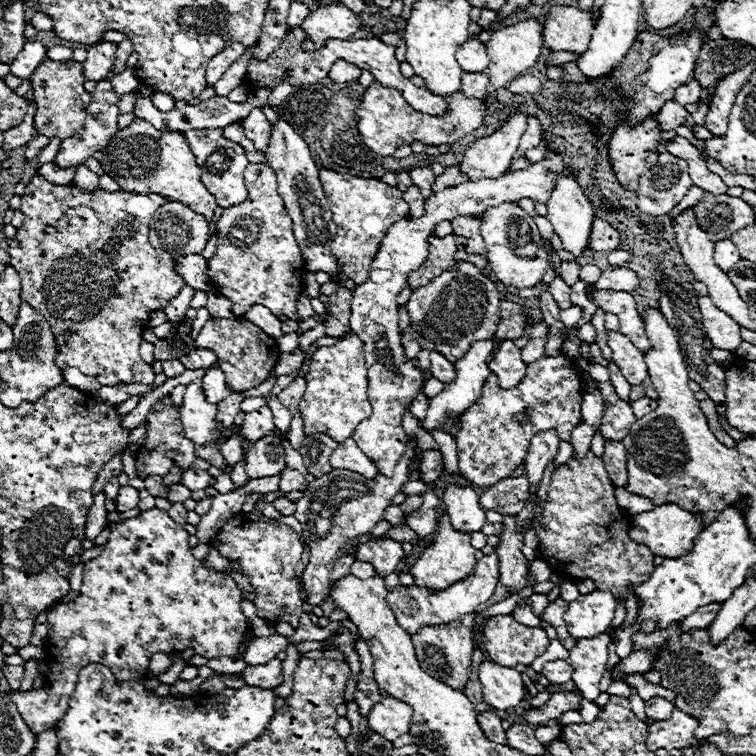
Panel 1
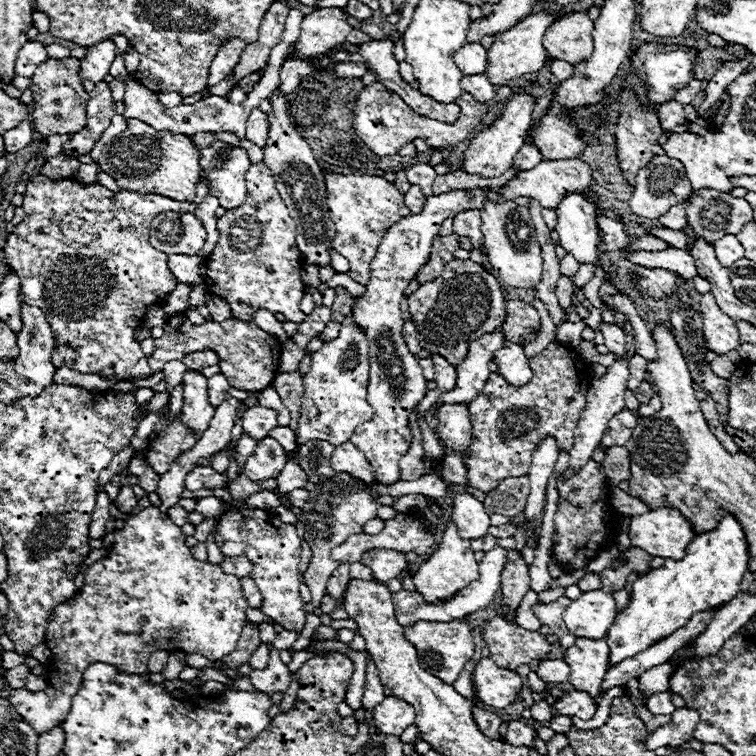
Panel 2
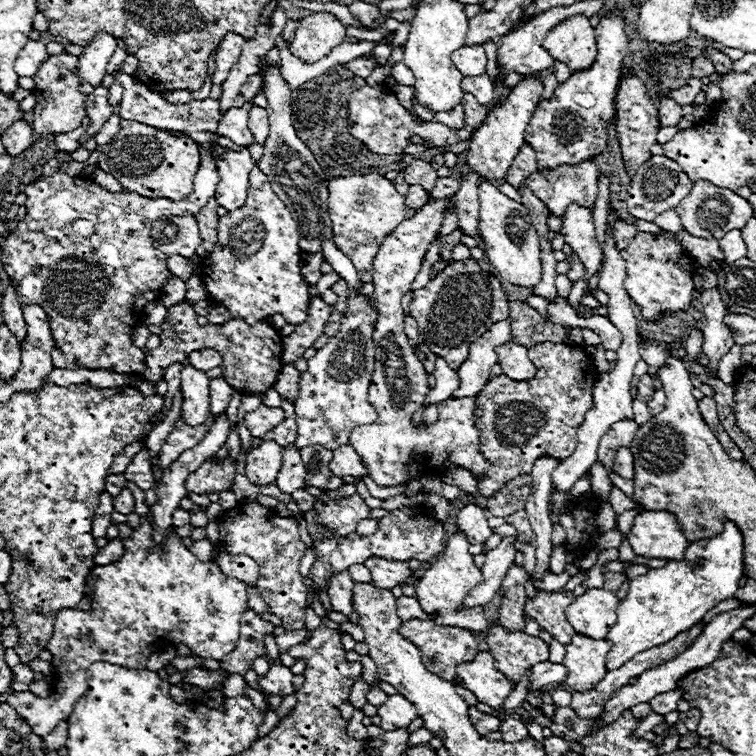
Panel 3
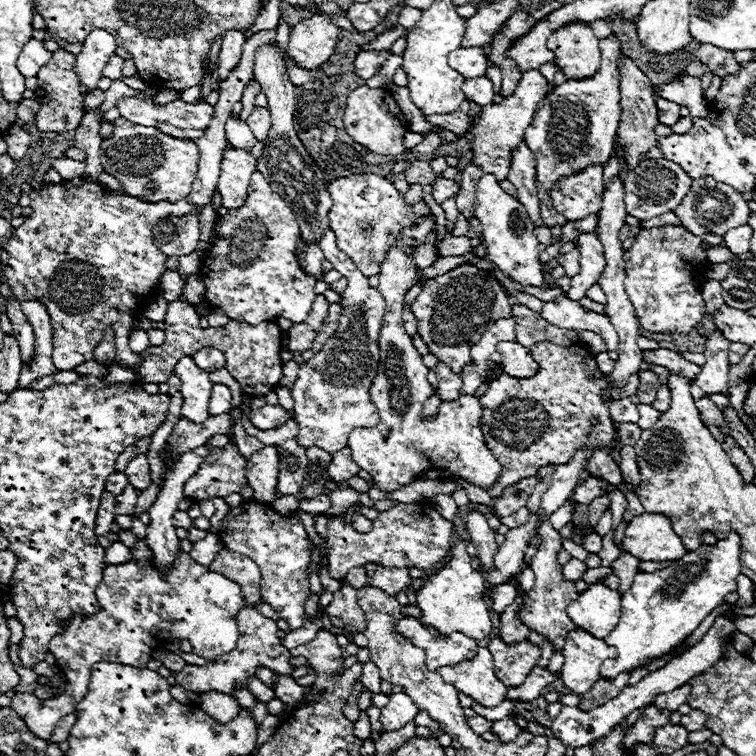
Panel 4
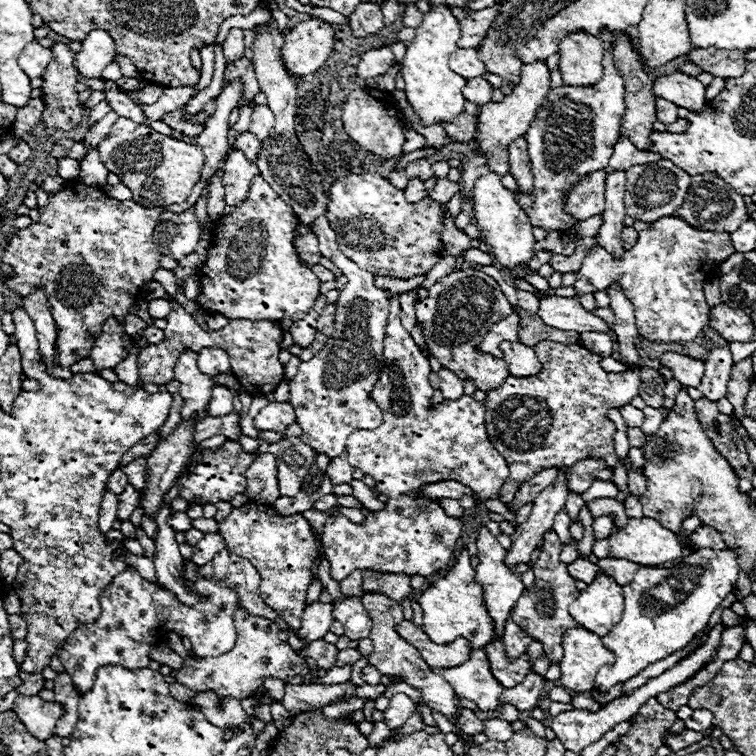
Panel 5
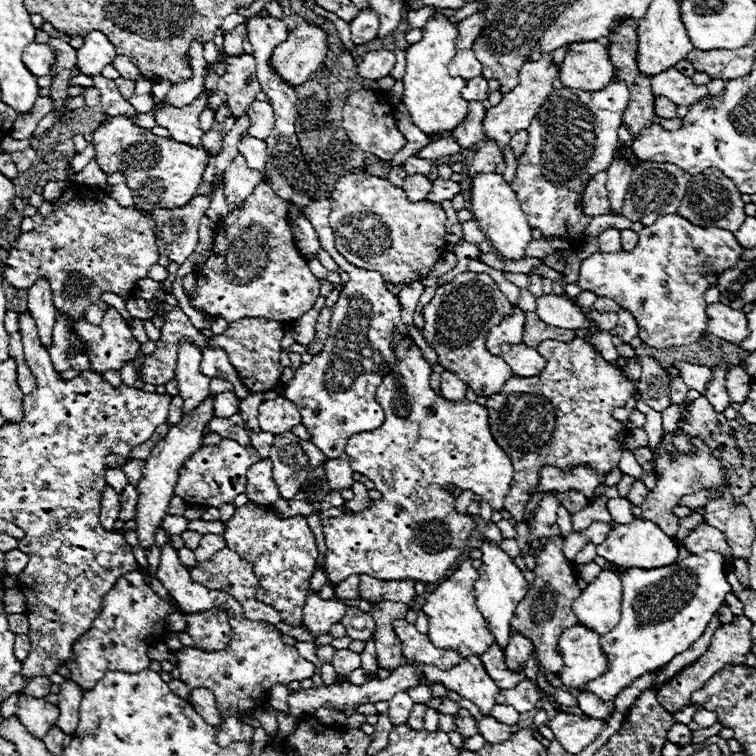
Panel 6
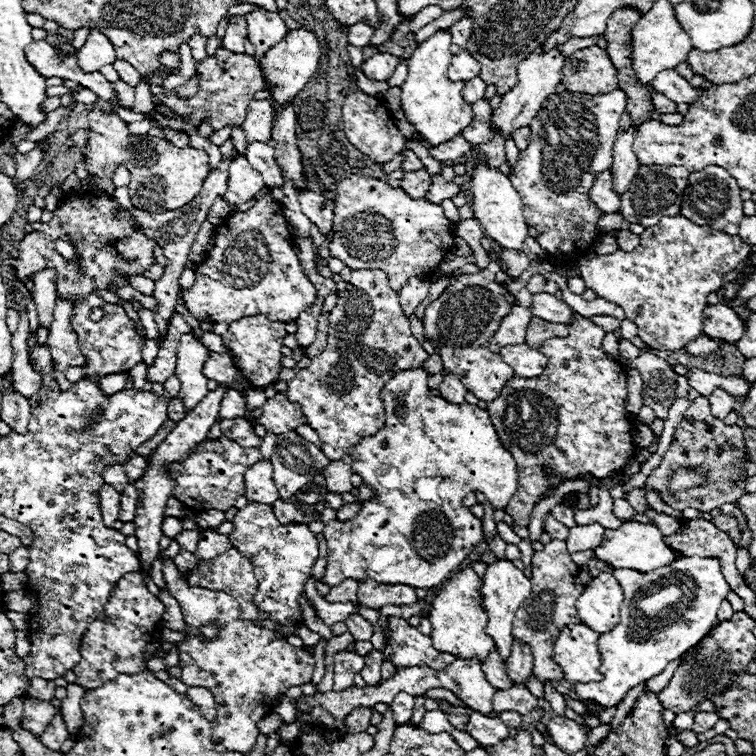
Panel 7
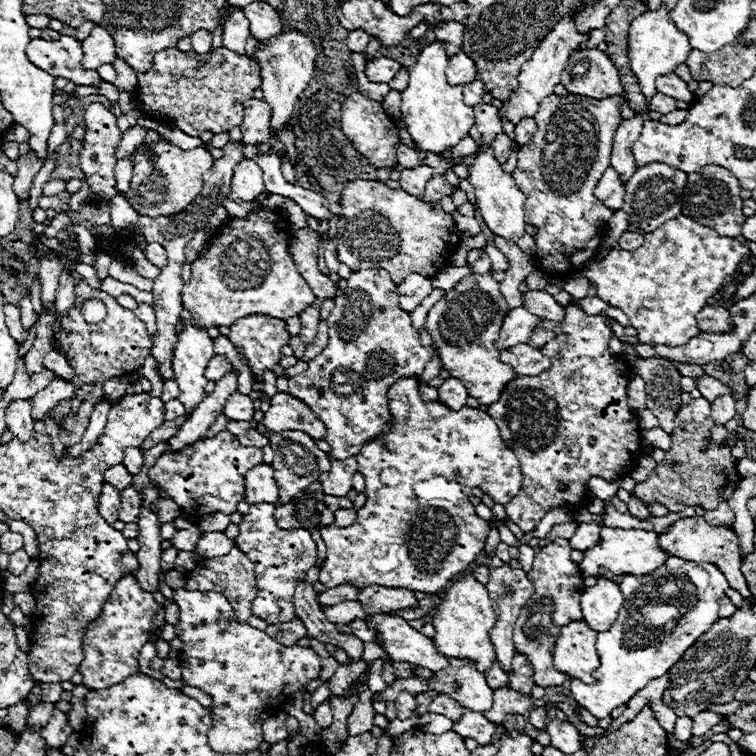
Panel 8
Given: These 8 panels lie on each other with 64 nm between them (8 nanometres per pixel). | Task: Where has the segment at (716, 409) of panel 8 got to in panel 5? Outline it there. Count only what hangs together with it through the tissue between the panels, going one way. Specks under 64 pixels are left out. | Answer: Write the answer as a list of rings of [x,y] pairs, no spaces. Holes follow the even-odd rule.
[[[714,348],[706,360],[706,372],[700,382],[700,392],[704,398],[716,402],[726,398],[726,386],[730,380],[730,368],[734,366],[728,348]]]

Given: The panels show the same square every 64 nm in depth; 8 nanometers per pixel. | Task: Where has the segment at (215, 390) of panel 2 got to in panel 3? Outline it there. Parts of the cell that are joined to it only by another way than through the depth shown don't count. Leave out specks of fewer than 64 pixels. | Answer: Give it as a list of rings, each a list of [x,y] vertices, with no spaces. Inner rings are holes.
[[[224,378],[210,380],[210,400],[212,400],[212,414],[220,414],[228,408],[228,402],[232,398],[232,386]]]

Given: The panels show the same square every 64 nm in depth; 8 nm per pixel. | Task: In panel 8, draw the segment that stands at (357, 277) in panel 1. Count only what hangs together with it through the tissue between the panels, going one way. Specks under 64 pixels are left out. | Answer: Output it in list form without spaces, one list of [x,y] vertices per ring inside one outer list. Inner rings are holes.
[[[376,180],[346,182],[340,196],[340,220],[336,234],[338,258],[352,270],[384,268],[400,284],[410,272],[432,278],[450,264],[450,256],[460,244],[460,230],[440,204],[422,202],[420,198],[392,190]]]

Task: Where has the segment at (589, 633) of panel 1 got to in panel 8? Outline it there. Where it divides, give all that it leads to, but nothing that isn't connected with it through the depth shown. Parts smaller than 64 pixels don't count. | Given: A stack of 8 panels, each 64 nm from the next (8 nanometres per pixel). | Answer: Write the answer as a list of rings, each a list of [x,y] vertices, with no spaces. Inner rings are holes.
[[[598,578],[596,586],[586,588],[580,598],[584,622],[596,632],[606,632],[616,622],[622,600],[624,598],[616,582]]]

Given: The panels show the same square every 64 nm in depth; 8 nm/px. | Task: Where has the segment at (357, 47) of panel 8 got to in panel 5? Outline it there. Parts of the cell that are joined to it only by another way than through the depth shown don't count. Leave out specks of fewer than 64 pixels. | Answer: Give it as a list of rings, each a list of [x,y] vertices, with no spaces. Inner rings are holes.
[[[362,2],[352,16],[348,18],[348,24],[352,28],[352,34],[356,38],[366,38],[370,34],[376,34],[382,30],[382,12],[378,4],[370,4],[370,2]]]

